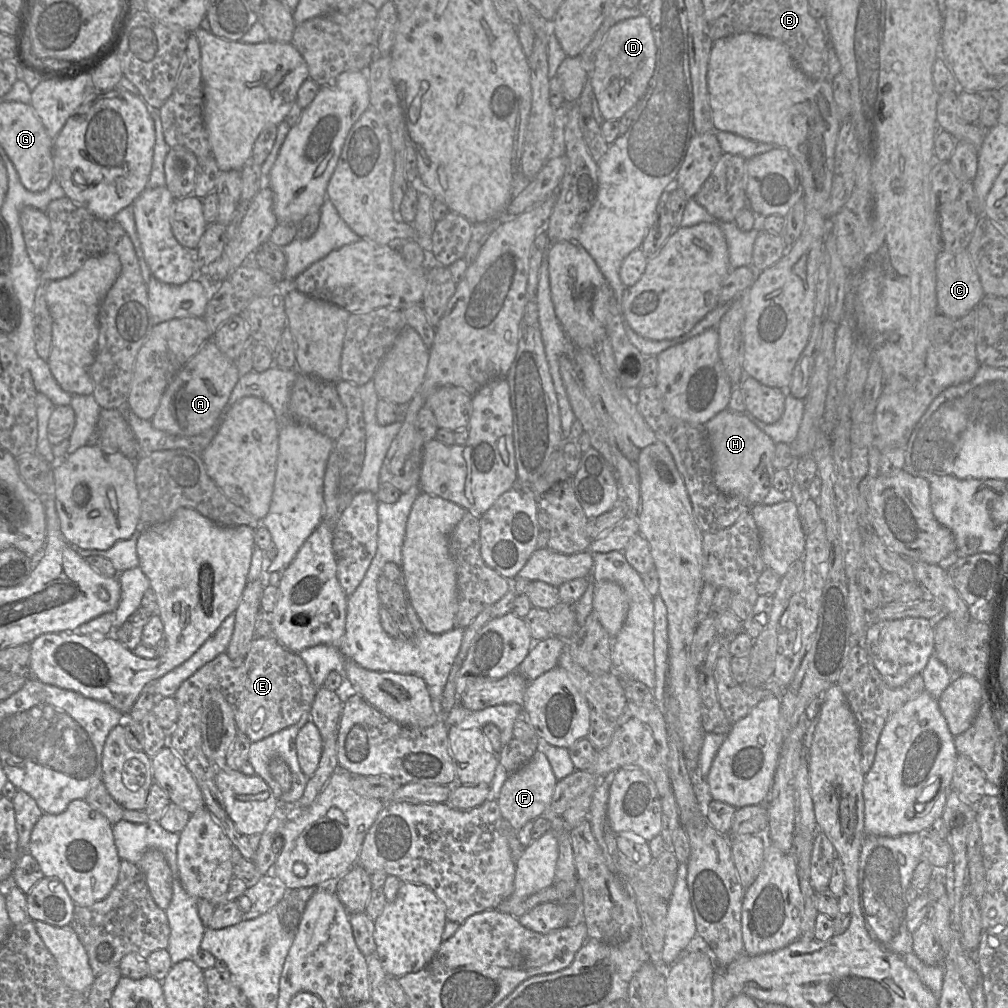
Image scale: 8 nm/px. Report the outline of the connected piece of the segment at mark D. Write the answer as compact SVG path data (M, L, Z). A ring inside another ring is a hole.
M648 16L624 19L609 28L595 56L592 76L593 93L604 120L619 120L643 97L654 74L656 53Z

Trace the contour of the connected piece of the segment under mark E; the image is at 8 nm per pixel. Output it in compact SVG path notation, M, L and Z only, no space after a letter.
M255 637L241 665L235 665L226 652L221 653L187 678L173 696L177 703L178 719L175 726L168 732L168 745L194 776L202 792L205 808L219 823L233 846L241 853L244 859L254 861L255 850L251 848L248 836L237 830L226 812L221 793L216 784L216 765L203 752L201 733L202 697L208 689L217 689L221 692L233 711L238 732L245 734L251 742L257 742L296 724L304 713L308 713L311 710L319 688L314 685L307 666L299 653L286 649L275 637Z

